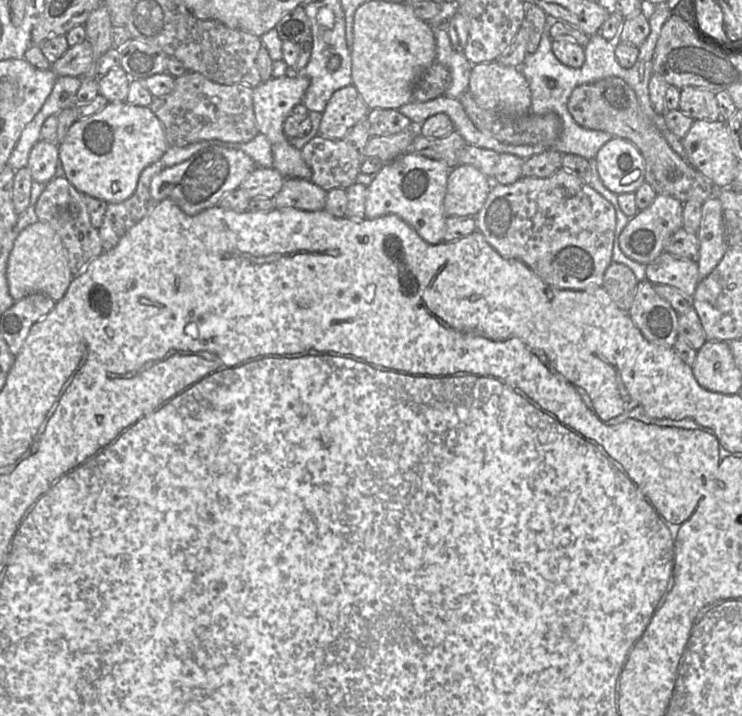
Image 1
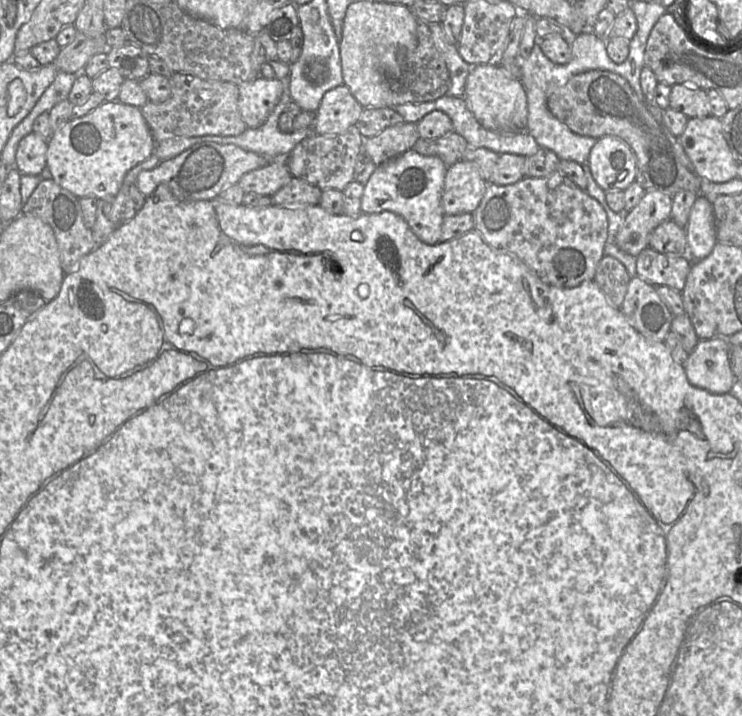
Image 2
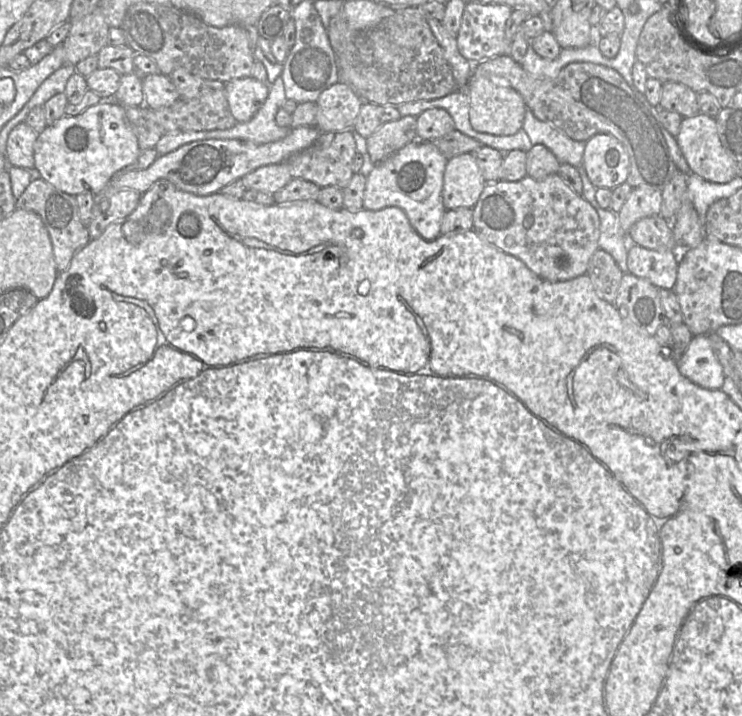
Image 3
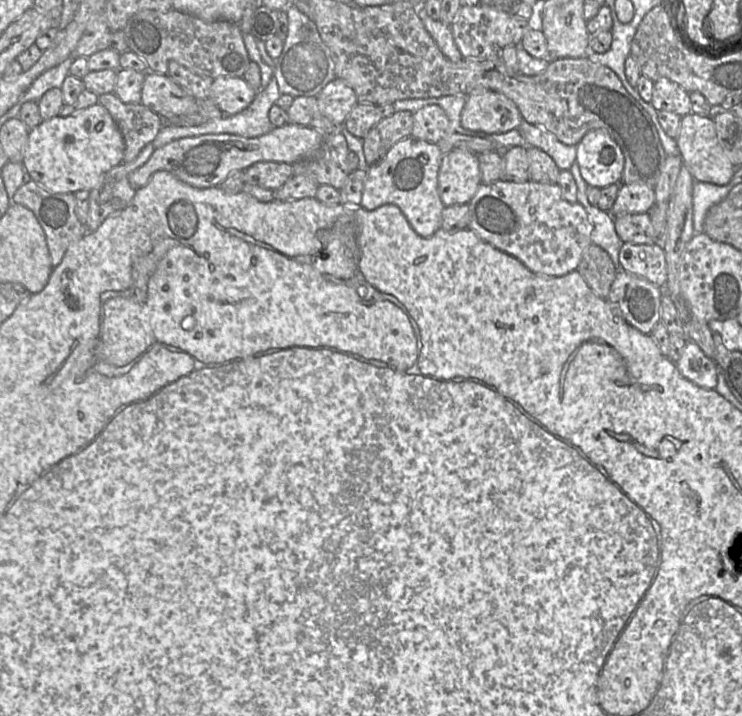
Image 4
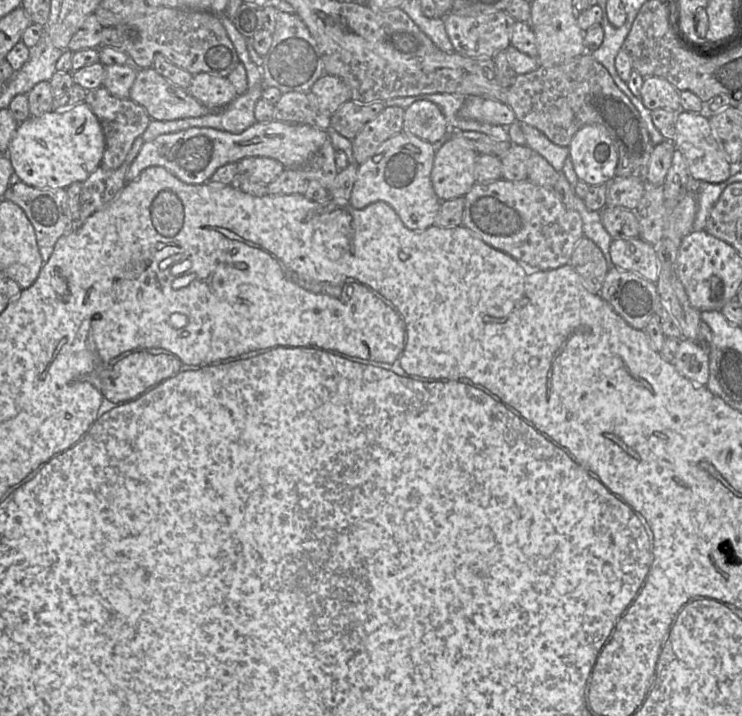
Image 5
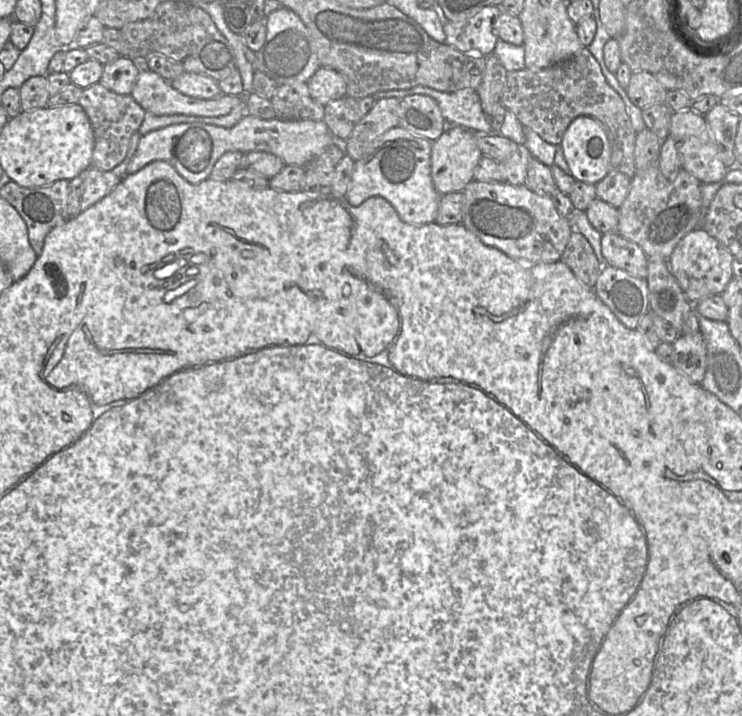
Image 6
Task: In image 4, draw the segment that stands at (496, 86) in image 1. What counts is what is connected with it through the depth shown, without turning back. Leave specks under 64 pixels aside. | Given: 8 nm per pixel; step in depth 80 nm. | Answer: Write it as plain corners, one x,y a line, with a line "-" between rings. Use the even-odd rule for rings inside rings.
488,89
472,91
461,112
464,128
489,134
518,129
522,119
518,107
511,99

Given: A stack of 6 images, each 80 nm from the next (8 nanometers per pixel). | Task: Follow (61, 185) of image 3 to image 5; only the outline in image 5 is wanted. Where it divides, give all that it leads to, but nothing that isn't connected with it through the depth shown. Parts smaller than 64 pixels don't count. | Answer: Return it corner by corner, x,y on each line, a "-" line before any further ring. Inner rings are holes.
82,103
82,104
78,104
61,110
51,110
39,116
30,116
27,120
20,122
18,124
18,127
15,131
14,136
10,141
10,144
6,153
2,153
2,154
7,155
7,157
9,158
13,166
14,173
18,176
21,182
39,189
58,189
58,188
66,189
72,183
75,183
75,182
83,183
84,181
87,180
87,178
92,172
94,172
97,168
100,167
104,150
105,150
105,137
104,137
102,127
99,123
99,120
96,117
96,115
92,112
90,107
86,103

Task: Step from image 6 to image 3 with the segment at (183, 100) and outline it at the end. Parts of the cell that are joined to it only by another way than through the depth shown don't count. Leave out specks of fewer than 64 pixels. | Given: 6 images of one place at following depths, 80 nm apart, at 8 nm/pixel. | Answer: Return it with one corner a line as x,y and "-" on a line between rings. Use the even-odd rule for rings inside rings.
148,74
143,76
145,106
158,110
174,104
179,93
171,78
167,75

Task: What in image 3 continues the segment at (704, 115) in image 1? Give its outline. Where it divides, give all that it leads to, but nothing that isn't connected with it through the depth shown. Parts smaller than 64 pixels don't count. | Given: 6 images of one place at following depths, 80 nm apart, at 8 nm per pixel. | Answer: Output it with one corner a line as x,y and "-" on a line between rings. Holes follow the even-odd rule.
662,83
662,94
659,104
660,108
677,112
683,118
700,114
697,92
681,83

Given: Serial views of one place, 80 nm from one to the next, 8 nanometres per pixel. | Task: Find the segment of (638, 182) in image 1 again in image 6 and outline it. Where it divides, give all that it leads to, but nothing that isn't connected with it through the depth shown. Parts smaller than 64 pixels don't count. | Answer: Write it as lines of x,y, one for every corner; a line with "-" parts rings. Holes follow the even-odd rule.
592,117
575,118
560,147
575,180
596,184
610,171
611,145
605,128

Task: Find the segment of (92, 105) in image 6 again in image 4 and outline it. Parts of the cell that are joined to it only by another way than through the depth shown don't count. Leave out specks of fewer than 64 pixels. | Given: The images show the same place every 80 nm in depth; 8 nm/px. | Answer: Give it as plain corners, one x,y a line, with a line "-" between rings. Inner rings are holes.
114,93
99,95
98,103
109,111
123,136
123,163
135,159
163,127
160,115
142,103
125,103

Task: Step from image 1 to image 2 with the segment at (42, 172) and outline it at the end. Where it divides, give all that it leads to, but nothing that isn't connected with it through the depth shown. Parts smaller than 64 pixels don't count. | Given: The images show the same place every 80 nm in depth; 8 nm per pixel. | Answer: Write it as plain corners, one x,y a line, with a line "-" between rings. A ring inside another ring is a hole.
32,131
20,140
14,167
22,174
40,176
46,169
47,149
47,139

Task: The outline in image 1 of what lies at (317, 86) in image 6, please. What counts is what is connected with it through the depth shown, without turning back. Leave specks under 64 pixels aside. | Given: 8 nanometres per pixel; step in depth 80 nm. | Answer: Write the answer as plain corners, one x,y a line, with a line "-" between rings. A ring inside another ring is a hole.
343,87
333,93
322,112
319,135
332,140
341,139
367,116
369,110
356,87

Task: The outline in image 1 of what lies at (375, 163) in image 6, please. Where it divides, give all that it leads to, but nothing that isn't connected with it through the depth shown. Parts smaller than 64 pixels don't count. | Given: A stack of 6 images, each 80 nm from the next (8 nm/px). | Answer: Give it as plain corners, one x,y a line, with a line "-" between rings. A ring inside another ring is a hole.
405,153
385,162
367,189
365,217
399,217
430,244
439,244
445,234
444,197
450,168
443,162
414,153

